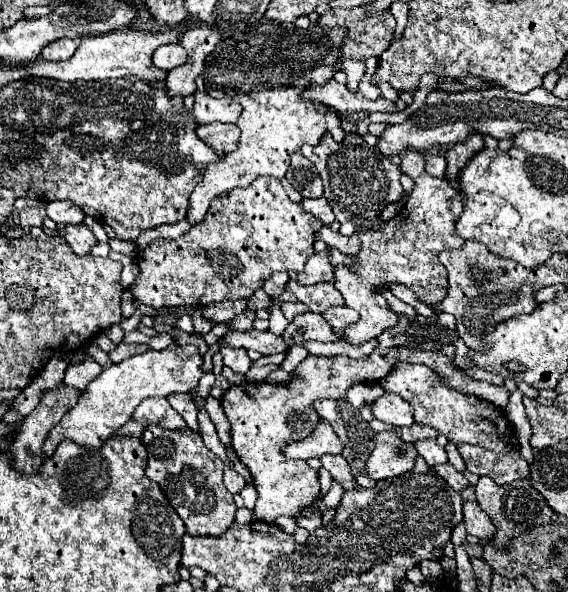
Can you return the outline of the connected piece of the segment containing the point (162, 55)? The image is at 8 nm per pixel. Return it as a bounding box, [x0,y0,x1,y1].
[152,44,186,70]

